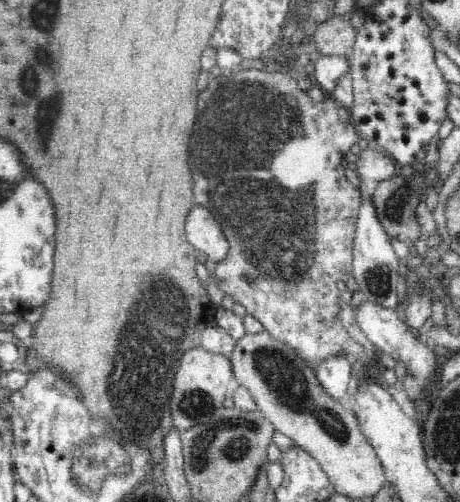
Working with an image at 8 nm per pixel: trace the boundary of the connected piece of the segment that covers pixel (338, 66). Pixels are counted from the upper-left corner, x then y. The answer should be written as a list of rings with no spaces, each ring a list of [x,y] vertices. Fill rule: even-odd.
[[[315,55],[315,80],[321,85],[321,90],[330,95],[339,80],[350,73],[350,60],[341,56]]]

